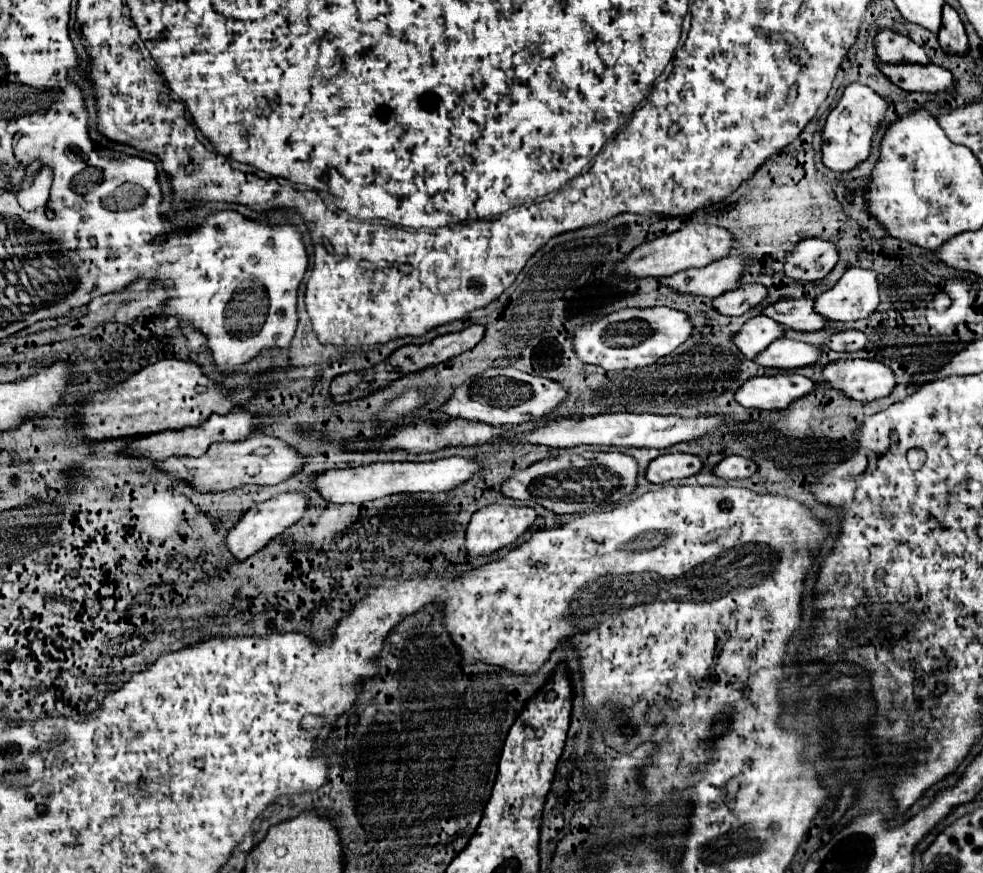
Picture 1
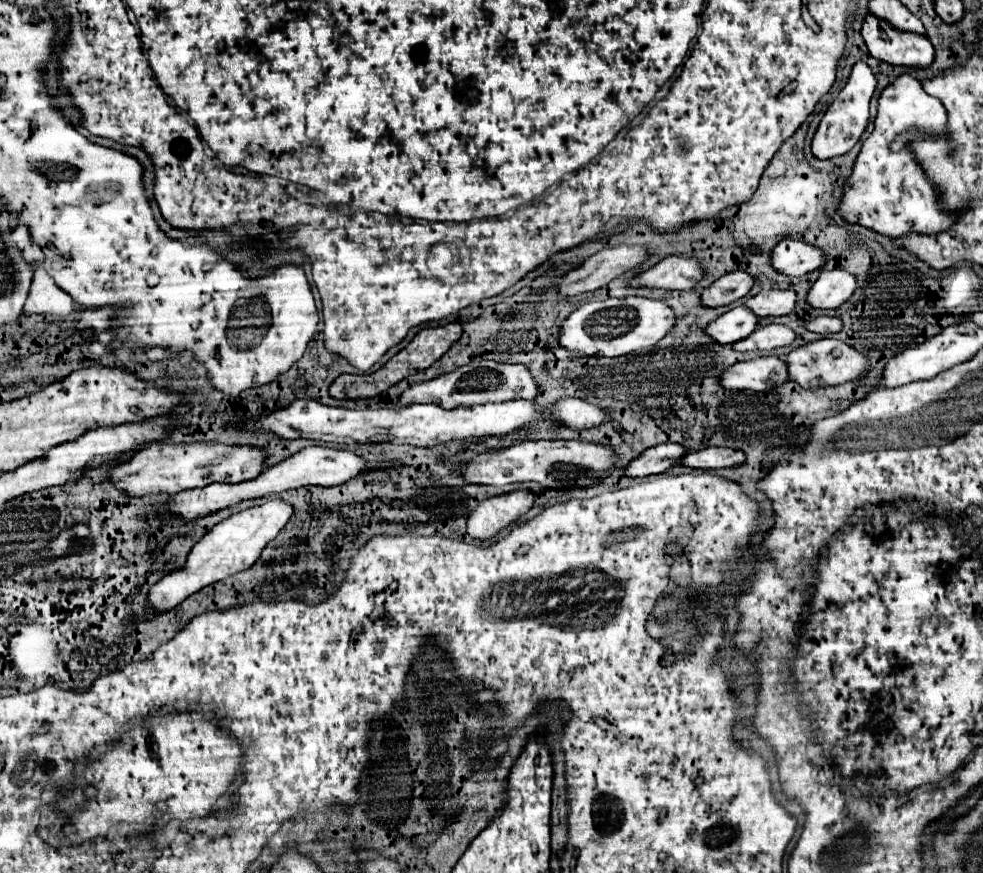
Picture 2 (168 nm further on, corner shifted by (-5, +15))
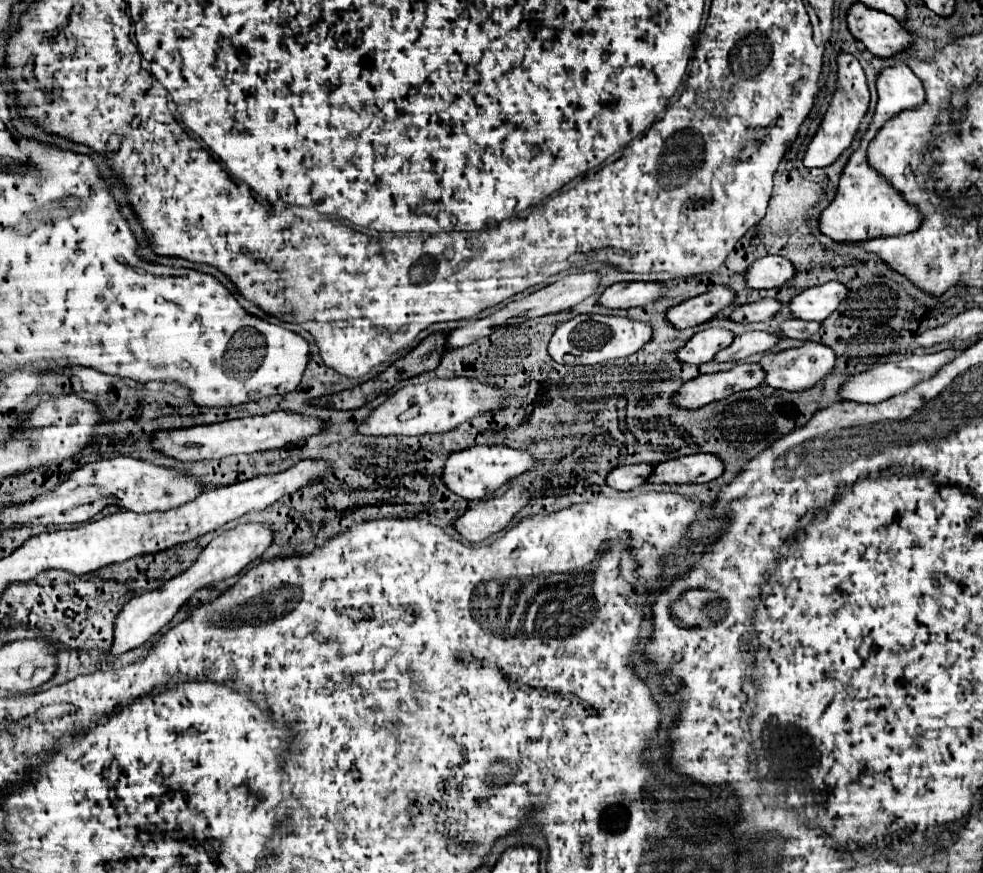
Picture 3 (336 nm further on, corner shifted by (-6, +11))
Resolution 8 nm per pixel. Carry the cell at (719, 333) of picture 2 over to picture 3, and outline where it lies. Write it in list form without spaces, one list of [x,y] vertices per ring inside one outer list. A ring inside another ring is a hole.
[[[711,327],[705,331],[695,333],[687,345],[683,349],[679,349],[677,357],[679,361],[687,361],[687,363],[705,363],[711,361],[721,349],[727,349],[733,343],[735,335],[729,329],[721,329],[721,327]]]

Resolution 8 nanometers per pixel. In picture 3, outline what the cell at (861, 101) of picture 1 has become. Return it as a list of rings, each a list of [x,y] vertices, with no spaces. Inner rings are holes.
[[[843,53],[839,55],[837,59],[839,63],[839,79],[837,79],[837,91],[833,95],[833,101],[821,121],[821,127],[817,129],[813,141],[809,143],[807,147],[807,153],[805,153],[805,167],[827,167],[831,165],[847,147],[851,147],[857,131],[859,131],[859,125],[869,109],[869,87],[867,87],[867,79],[865,79],[865,71],[861,67],[861,63],[849,55],[849,53]]]

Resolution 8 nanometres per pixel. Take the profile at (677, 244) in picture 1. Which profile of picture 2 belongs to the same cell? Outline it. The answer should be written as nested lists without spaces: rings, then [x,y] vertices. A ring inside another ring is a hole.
[[[618,245],[602,249],[600,253],[586,259],[580,267],[562,275],[554,287],[560,295],[572,297],[586,291],[596,291],[608,285],[618,275],[638,267],[648,257],[646,249],[632,245]]]

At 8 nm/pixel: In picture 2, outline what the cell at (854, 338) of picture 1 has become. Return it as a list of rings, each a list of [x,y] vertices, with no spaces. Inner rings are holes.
[[[816,317],[804,325],[808,331],[814,331],[822,337],[830,337],[842,329],[842,321],[838,317]]]

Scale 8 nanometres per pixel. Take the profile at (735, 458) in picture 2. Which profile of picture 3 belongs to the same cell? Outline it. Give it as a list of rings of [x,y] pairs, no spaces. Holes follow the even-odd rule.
[[[711,453],[677,457],[655,465],[651,483],[707,483],[723,475],[723,461]]]

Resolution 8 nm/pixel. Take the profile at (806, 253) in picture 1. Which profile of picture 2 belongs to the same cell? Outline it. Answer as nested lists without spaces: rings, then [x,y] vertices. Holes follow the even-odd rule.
[[[794,239],[780,241],[770,255],[770,265],[774,265],[774,271],[790,277],[802,277],[806,273],[812,273],[824,263],[826,259],[820,249]]]

